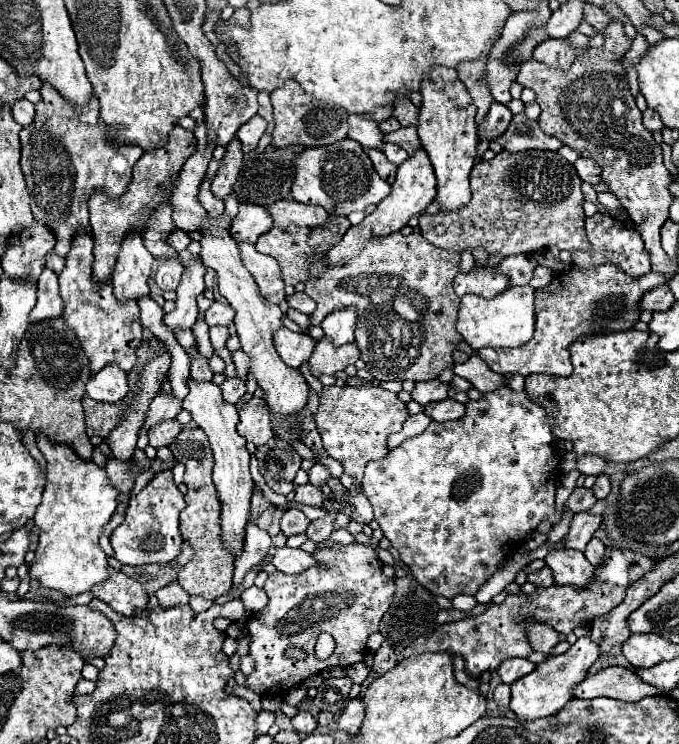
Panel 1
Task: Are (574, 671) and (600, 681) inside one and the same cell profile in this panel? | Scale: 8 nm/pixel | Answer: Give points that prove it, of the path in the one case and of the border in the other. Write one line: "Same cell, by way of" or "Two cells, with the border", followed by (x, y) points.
Two cells, with the border (574, 697), (573, 688), (577, 684), (579, 684), (581, 680), (584, 680), (586, 678), (586, 675), (589, 674)

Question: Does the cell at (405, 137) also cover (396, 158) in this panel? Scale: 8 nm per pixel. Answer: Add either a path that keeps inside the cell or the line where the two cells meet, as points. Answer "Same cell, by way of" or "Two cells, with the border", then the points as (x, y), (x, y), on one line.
Two cells, with the border (384, 144), (397, 144), (397, 146), (401, 146), (401, 148), (404, 148), (407, 151), (407, 154), (409, 154), (409, 156)

